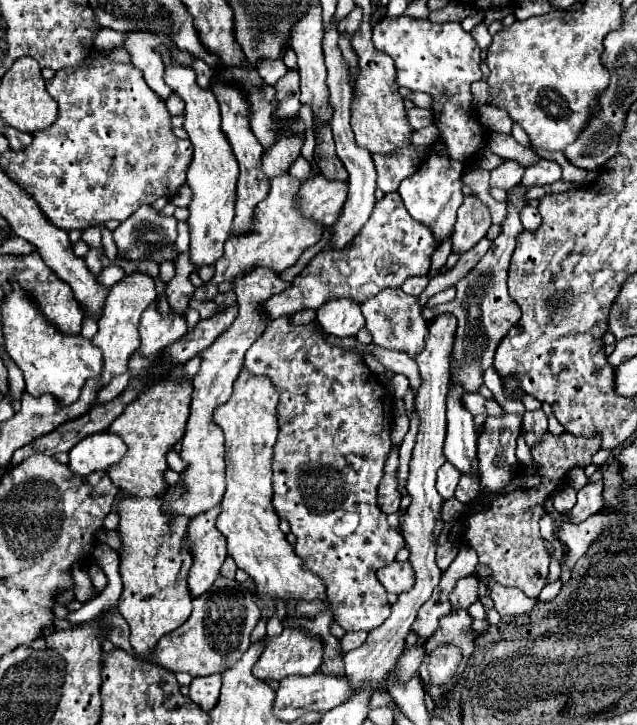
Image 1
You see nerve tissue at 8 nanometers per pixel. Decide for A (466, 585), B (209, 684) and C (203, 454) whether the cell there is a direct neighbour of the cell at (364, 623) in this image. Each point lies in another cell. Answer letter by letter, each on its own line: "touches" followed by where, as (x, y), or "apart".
A: apart
B: apart
C: touches (253, 343)

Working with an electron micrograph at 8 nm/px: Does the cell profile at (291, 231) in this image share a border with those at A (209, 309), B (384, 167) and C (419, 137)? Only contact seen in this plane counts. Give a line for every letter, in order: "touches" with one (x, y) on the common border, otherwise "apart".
A: touches (201, 300)
B: apart
C: apart

